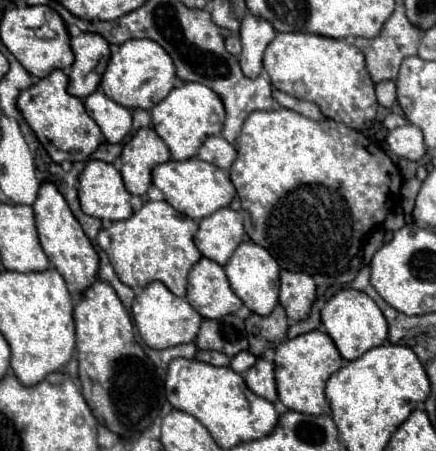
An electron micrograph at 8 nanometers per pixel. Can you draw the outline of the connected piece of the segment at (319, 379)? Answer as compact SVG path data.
M313 330L301 334L297 338L285 340L275 350L275 380L277 380L277 394L285 408L301 412L301 414L329 414L331 408L325 398L325 382L331 374L335 374L345 360L341 358L337 346L333 344L331 336L323 330Z

